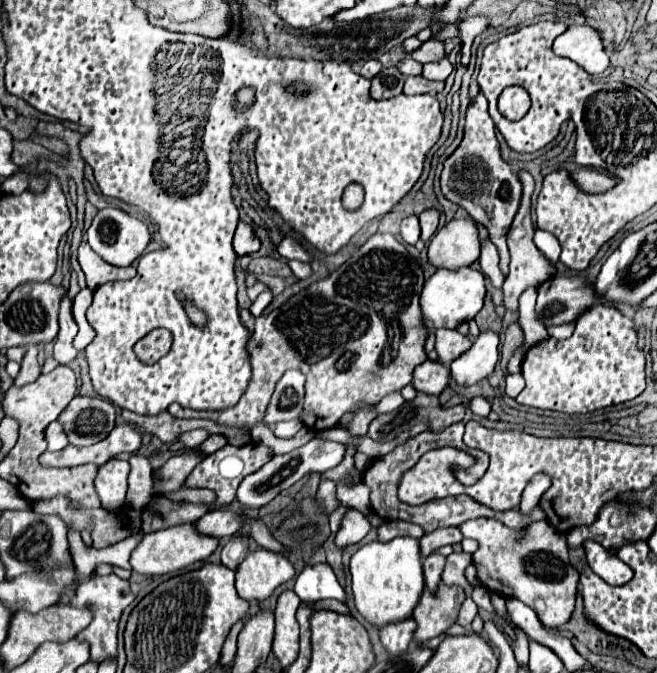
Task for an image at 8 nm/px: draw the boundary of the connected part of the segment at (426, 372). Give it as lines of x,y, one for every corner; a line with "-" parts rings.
424,361
414,369
412,385
416,391
426,395
440,395
450,381
450,371
438,361

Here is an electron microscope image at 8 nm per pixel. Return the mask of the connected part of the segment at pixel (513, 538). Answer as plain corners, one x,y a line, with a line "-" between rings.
484,517
464,522
460,531
463,538
476,539
480,545
472,557
484,587
534,607
548,629
556,629
570,619
576,603
578,571
568,561
564,533
558,533
548,521
536,521
526,529
514,531
496,519

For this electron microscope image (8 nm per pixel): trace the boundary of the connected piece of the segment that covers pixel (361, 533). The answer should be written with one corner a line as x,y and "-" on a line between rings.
348,509
344,519
342,519
342,527
336,533
336,545
346,547
346,545
352,545
352,543
358,543
360,539
366,537
370,527
372,525
368,523
368,519
360,511

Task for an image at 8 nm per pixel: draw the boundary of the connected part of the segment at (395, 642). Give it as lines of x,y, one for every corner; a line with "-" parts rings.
412,617
402,623
388,623
386,627
380,629
380,641
390,655
402,655
408,651
412,643
414,631
416,631
416,623

